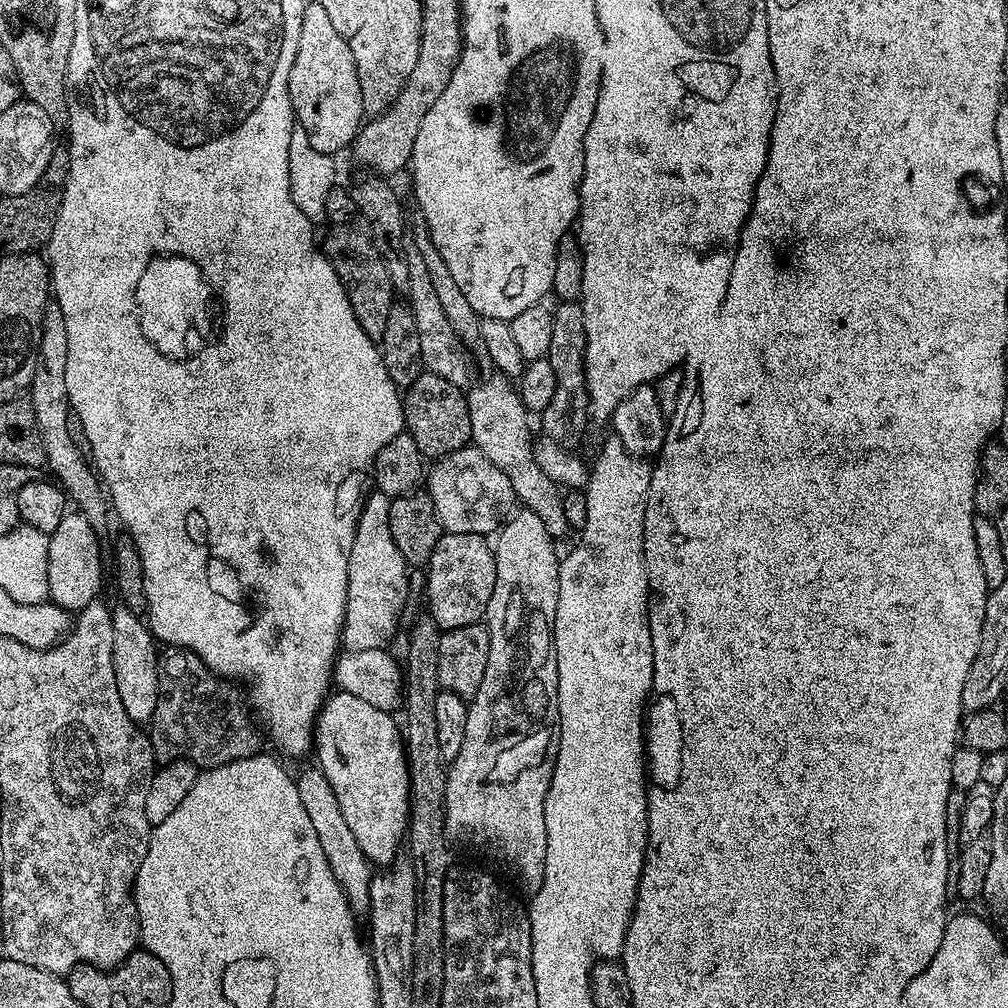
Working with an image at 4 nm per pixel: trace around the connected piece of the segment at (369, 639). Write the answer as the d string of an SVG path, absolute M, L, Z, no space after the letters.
M376 490L365 499L364 509L358 518L354 534L354 546L348 559L348 585L346 586L346 610L344 611L344 631L342 644L347 651L361 652L371 648L384 648L387 640L396 632L400 624L400 615L404 612L404 603L408 600L408 572L410 565L398 554L394 538L390 535L390 506L392 500L386 493Z

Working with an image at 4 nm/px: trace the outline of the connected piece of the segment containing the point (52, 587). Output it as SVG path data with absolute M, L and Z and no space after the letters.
M78 510L69 511L58 522L58 530L51 532L48 538L48 600L69 612L77 612L86 607L89 602L97 599L104 588L106 580L106 556L100 553L100 540L97 529L90 526L88 519Z

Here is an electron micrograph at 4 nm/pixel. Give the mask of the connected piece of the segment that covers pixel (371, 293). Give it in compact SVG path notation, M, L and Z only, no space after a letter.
M359 218L350 219L344 224L333 224L328 230L328 237L322 240L322 251L334 266L350 298L350 306L354 306L358 326L366 330L369 338L379 342L394 303L394 289L390 274L382 262L382 254L378 254L378 246L374 246L374 234L366 221Z

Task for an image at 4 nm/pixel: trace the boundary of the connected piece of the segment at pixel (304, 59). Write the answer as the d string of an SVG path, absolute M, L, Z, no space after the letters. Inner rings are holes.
M319 2L305 3L302 30L298 34L298 54L294 54L294 66L290 66L288 93L297 125L302 130L306 130L306 138L310 138L310 146L314 146L314 150L337 154L336 152L342 151L343 148L353 147L356 135L366 120L366 113L362 106L362 90L358 82L358 70L354 66L354 54L350 54L350 46L346 46L346 38L338 34L330 14L322 10Z

